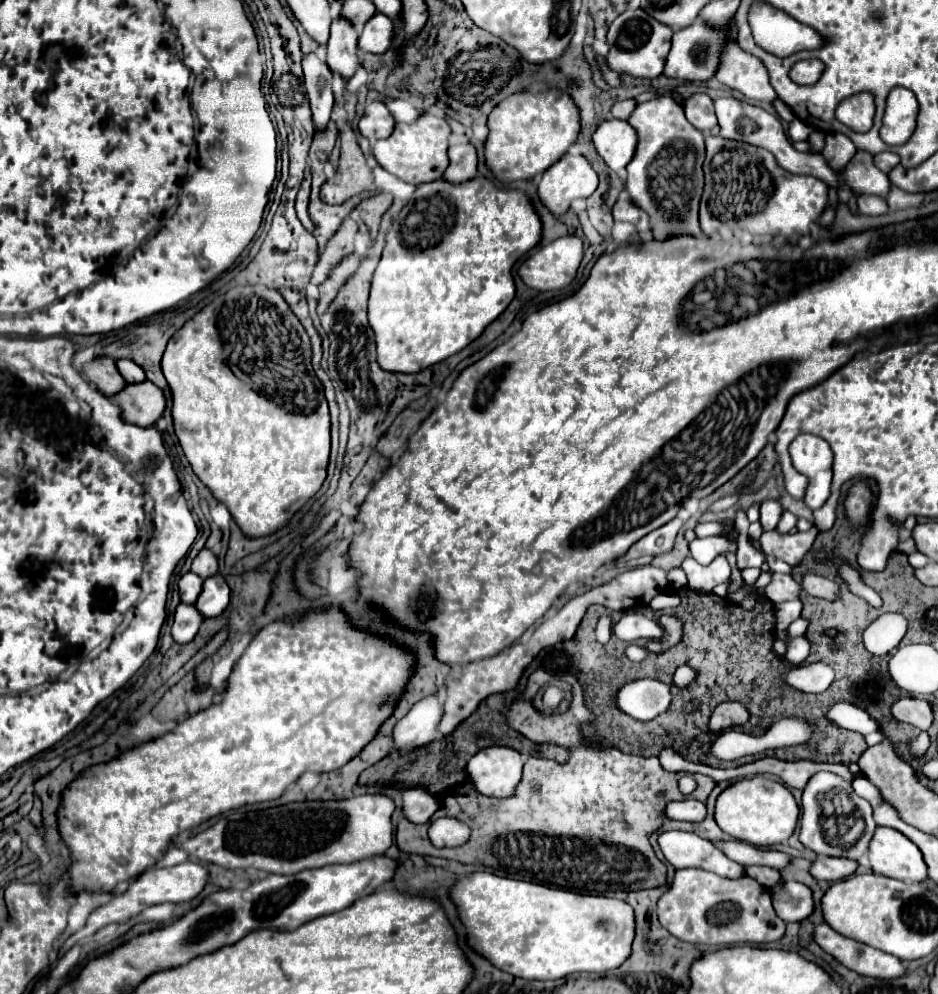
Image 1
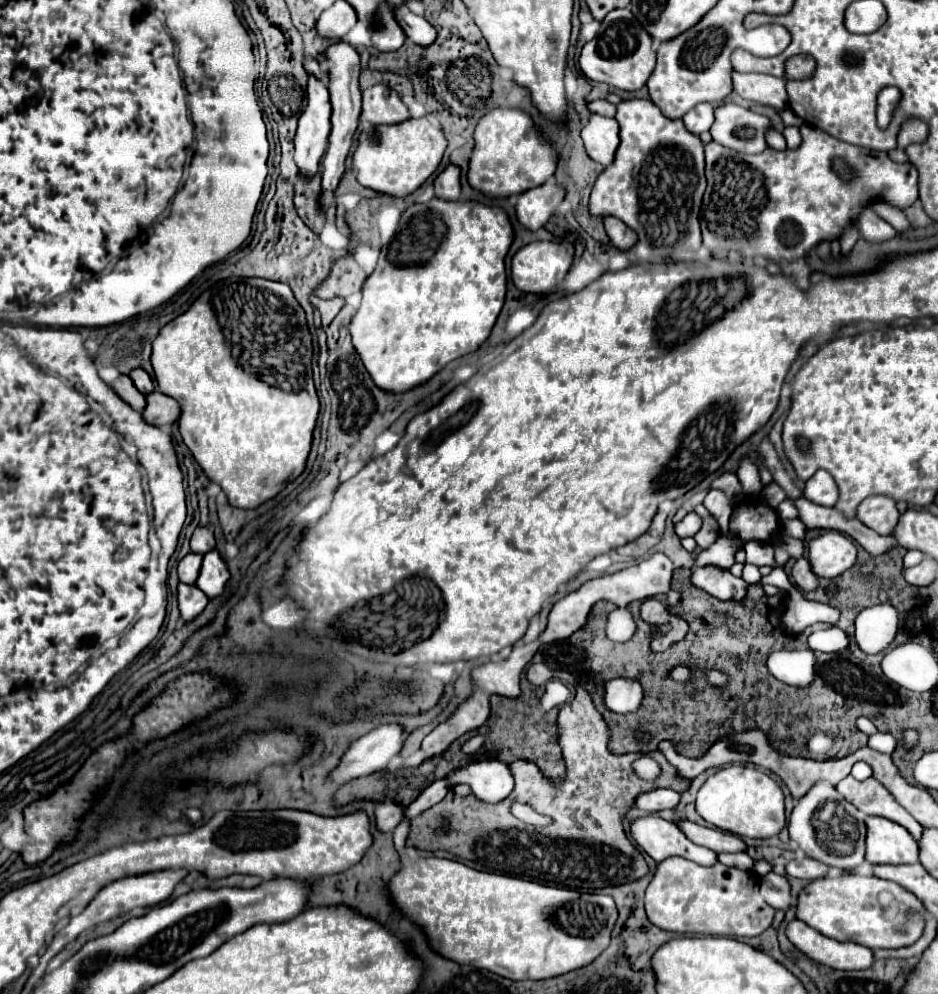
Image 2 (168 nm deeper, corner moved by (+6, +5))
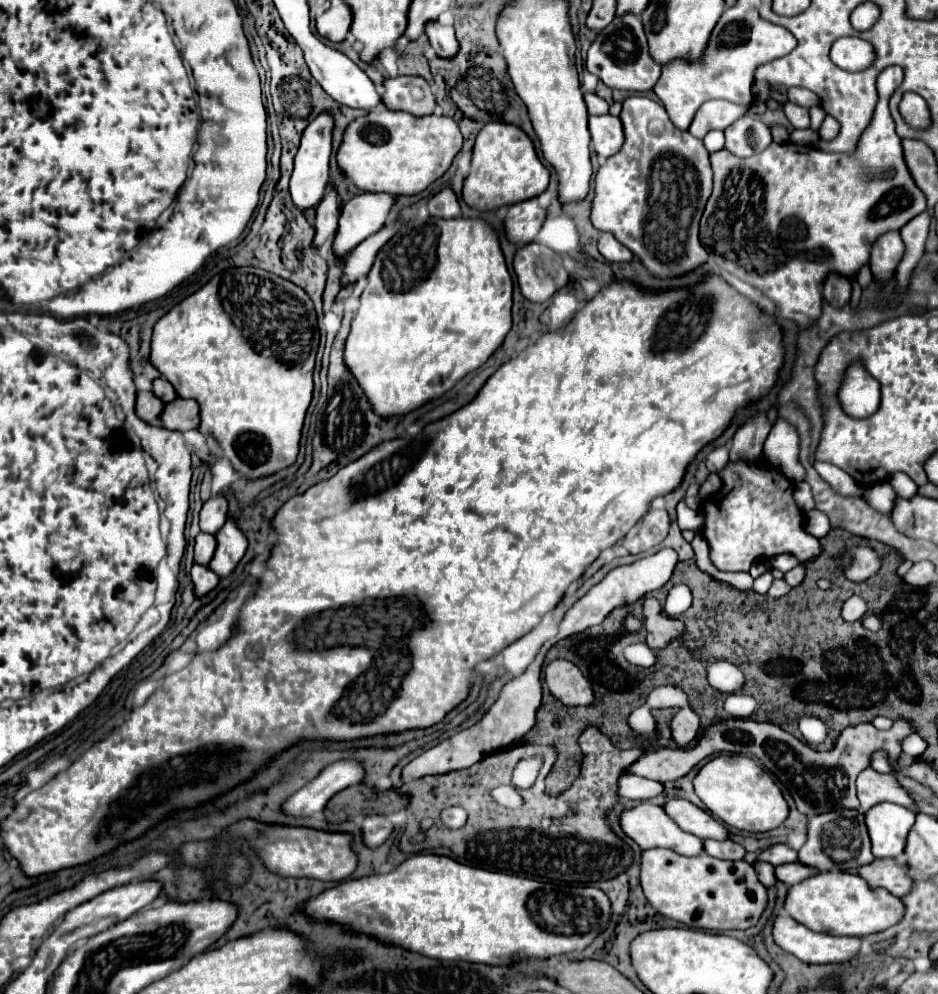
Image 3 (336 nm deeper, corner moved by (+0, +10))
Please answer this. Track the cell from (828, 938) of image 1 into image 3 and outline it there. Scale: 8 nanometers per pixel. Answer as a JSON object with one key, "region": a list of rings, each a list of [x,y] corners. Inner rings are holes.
{"region":[[[776,917],[774,941],[804,963],[846,963],[860,951],[858,937],[816,933],[792,917]]]}

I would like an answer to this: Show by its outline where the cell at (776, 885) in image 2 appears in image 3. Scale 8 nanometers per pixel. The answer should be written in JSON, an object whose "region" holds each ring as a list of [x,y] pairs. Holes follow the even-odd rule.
{"region":[[[754,863],[754,869],[758,873],[758,879],[768,887],[768,889],[774,889],[776,887],[776,875],[774,875],[774,865],[770,863]]]}

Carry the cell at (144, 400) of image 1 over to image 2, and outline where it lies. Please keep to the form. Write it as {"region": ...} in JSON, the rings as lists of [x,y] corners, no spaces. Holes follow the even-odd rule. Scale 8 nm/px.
{"region":[[[152,392],[146,396],[146,408],[142,412],[142,418],[152,424],[152,426],[168,426],[180,416],[180,406],[174,398],[162,394],[162,392]]]}

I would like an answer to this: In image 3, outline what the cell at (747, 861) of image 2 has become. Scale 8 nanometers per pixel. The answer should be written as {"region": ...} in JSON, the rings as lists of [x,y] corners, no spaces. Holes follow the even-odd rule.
{"region":[[[704,841],[704,851],[716,859],[744,859],[746,849],[734,841]]]}

